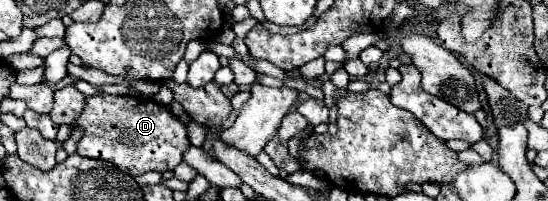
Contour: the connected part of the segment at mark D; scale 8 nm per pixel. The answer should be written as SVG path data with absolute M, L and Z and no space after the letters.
M92 95L76 119L74 127L82 131L76 153L84 157L106 159L124 173L138 177L148 171L168 171L182 163L190 147L186 126L172 115L168 105L146 97L130 95Z

